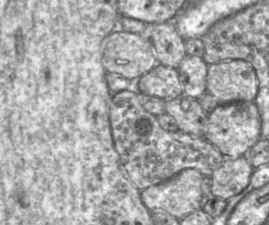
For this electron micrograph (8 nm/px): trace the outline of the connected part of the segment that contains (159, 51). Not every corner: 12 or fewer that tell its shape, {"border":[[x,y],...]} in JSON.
{"border":[[174,21],[146,25],[158,64],[177,69],[186,50]]}

